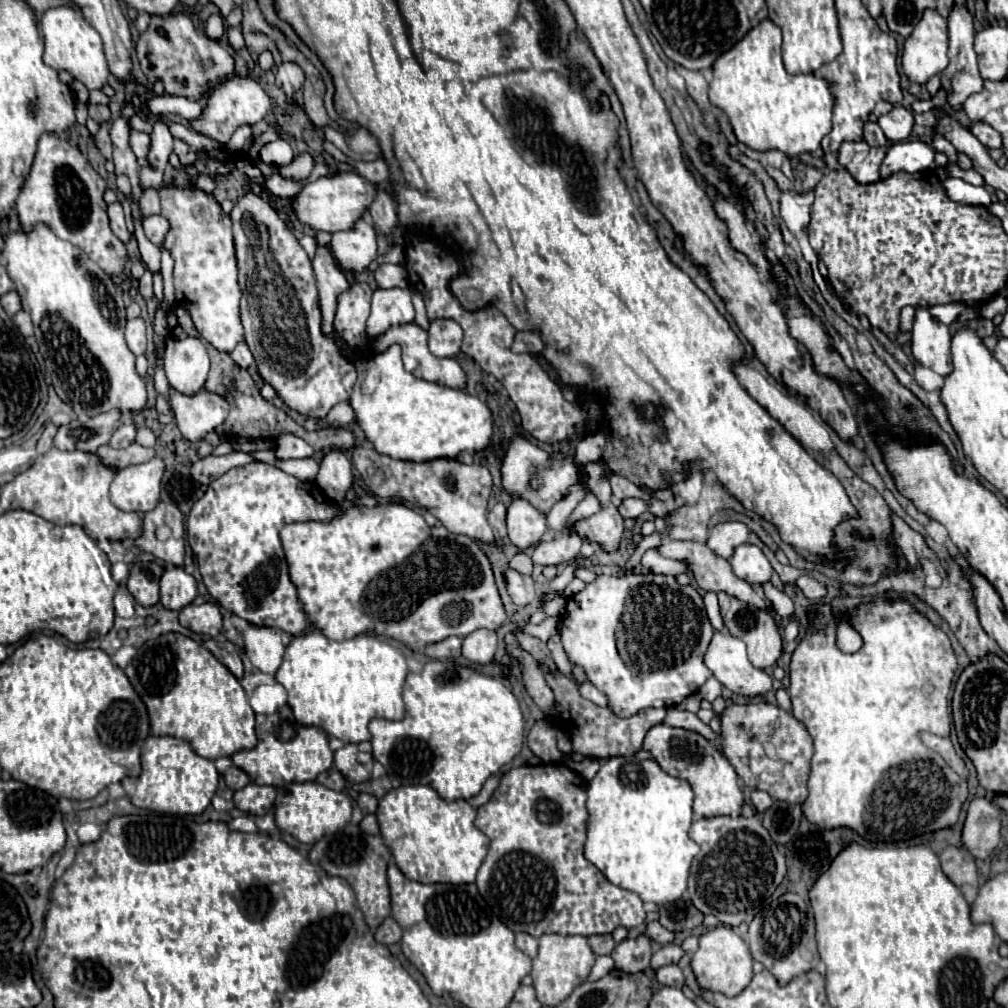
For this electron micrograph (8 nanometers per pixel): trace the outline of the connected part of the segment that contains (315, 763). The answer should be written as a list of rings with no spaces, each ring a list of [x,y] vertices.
[[[283,706],[277,714],[267,716],[263,724],[255,726],[255,730],[259,744],[251,750],[241,750],[231,756],[233,764],[245,770],[255,784],[267,784],[279,788],[289,782],[309,782],[333,766],[333,750],[329,748],[329,734],[323,732],[321,728],[299,724],[293,718],[289,706]]]

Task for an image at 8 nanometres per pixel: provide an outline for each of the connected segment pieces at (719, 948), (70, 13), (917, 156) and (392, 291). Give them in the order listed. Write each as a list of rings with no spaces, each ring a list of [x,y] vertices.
[[[715,926],[699,938],[699,948],[695,954],[691,954],[691,968],[701,988],[721,992],[725,996],[737,996],[753,978],[753,956],[747,942],[741,940],[733,928]]]
[[[57,6],[49,8],[41,14],[41,34],[45,40],[45,54],[43,60],[47,66],[55,70],[67,70],[75,80],[83,82],[89,90],[103,88],[109,76],[107,60],[103,54],[103,42],[101,36],[87,24],[81,10],[73,6]]]
[[[919,140],[913,142],[895,142],[889,146],[887,156],[881,164],[881,178],[887,178],[895,172],[921,172],[921,170],[933,170],[935,150]]]
[[[377,288],[371,300],[371,316],[367,320],[369,338],[383,334],[395,324],[413,322],[415,312],[411,294],[405,288]]]

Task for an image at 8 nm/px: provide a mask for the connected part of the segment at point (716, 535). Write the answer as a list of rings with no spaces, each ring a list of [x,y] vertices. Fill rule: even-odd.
[[[735,520],[735,522],[723,522],[723,524],[717,524],[711,530],[707,546],[713,552],[717,552],[719,556],[729,558],[739,544],[747,542],[747,538],[749,538],[749,528],[743,522],[739,522],[739,520]]]

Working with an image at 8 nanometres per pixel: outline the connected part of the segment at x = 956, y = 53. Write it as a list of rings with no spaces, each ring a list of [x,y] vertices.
[[[955,4],[947,20],[949,20],[949,66],[941,72],[941,86],[947,90],[949,104],[953,108],[961,108],[967,96],[971,96],[973,92],[981,92],[983,88],[983,78],[977,68],[977,54],[973,50],[973,38],[975,38],[973,14],[967,10],[967,6]]]

